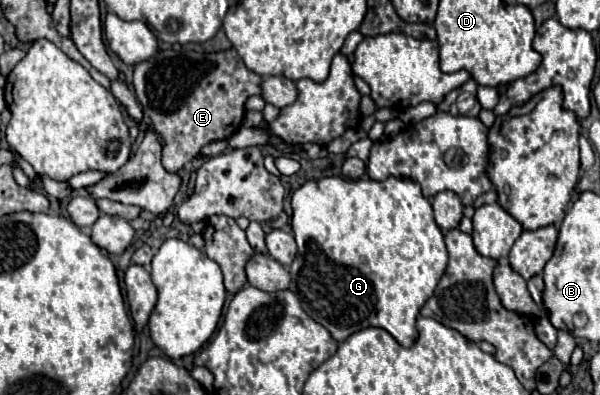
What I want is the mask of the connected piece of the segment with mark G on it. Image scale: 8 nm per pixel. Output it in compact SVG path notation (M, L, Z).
M322 177L322 179L314 179L314 181L306 181L300 189L294 191L292 195L292 231L298 243L298 255L290 267L290 275L292 275L292 285L290 289L300 297L302 301L302 309L314 319L318 321L322 327L326 327L330 331L330 335L336 341L344 341L346 337L350 337L352 333L366 329L366 327L382 327L386 329L402 347L412 347L418 331L416 331L416 317L422 309L422 305L430 299L430 293L434 293L442 273L446 271L448 265L448 251L444 245L444 235L438 229L436 221L434 221L434 213L432 213L432 205L430 201L422 195L422 189L416 181L410 179L398 179L398 177L388 177L386 181L372 181L372 179L356 179L356 181L346 181L342 177Z

